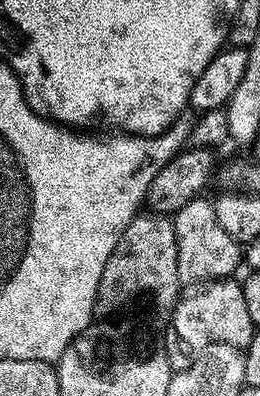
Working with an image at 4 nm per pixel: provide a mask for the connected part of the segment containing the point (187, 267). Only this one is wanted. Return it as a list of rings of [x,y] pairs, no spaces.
[[[206,198],[188,202],[179,212],[173,213],[176,242],[178,243],[178,275],[177,279],[187,280],[190,286],[198,286],[203,282],[224,280],[235,275],[234,271],[244,260],[244,248],[237,240],[220,226],[216,218],[213,203]]]

